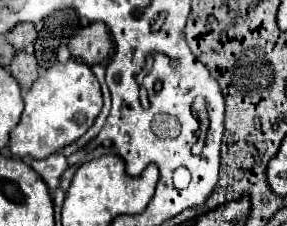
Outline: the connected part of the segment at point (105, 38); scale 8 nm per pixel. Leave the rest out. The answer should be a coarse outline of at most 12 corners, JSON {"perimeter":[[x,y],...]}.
{"perimeter":[[101,22],[77,30],[69,52],[89,66],[109,60],[113,42]]}

